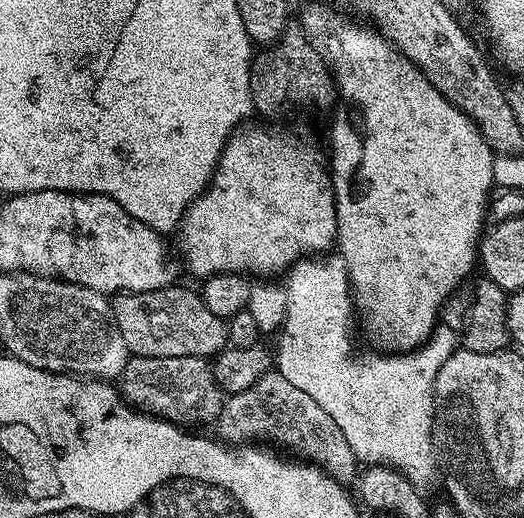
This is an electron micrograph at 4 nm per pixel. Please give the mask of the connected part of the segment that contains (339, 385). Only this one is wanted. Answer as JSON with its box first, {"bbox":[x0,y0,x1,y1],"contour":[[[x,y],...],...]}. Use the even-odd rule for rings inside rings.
{"bbox":[248,256,459,488],"contour":[[[311,256],[294,263],[285,279],[286,290],[277,286],[277,281],[262,280],[250,287],[248,309],[256,319],[256,325],[263,335],[269,336],[273,330],[283,326],[286,334],[278,338],[276,350],[276,370],[296,388],[308,392],[332,420],[340,426],[340,432],[348,439],[348,445],[358,457],[359,463],[376,466],[391,466],[398,470],[419,488],[436,478],[436,455],[434,453],[434,385],[436,372],[444,368],[444,360],[459,349],[456,332],[444,324],[435,326],[429,340],[417,350],[409,352],[370,352],[374,354],[354,354],[354,338],[350,329],[356,326],[356,311],[350,292],[350,277],[346,262],[341,256]]]}

